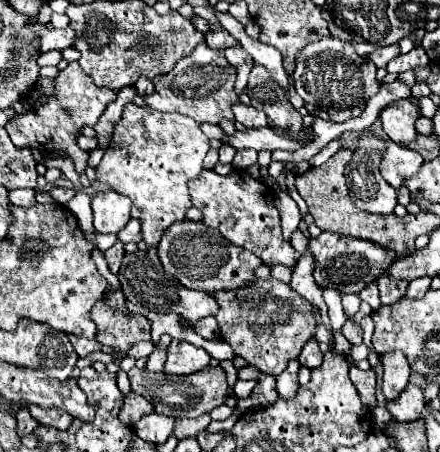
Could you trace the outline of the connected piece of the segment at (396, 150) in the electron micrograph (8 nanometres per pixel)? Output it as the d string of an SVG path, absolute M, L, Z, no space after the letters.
M388 139L386 143L388 143L388 147L382 151L380 173L394 189L398 189L398 187L402 187L402 179L414 175L420 169L420 165L424 163L424 159L418 151L398 145L392 139Z

